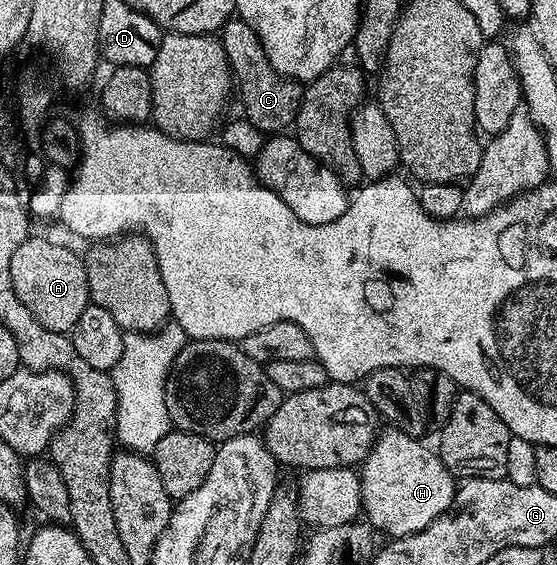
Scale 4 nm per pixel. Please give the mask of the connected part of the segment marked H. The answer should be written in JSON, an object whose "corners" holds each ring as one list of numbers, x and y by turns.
{"corners":[[381,428,372,450,368,452,368,458,358,469,362,483,363,516,373,530,380,532,381,529,382,532,388,533,389,538,414,535,430,527,430,523,434,523,453,508,456,499,457,478,453,477,452,472,442,463,439,452,432,450,431,453,420,440,419,436,406,433,402,429]]}

